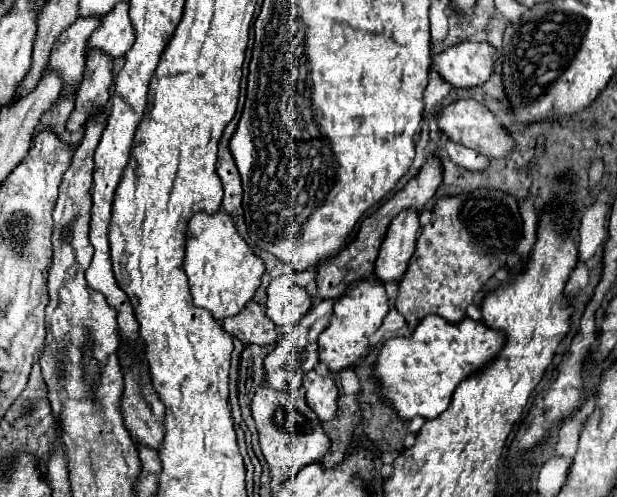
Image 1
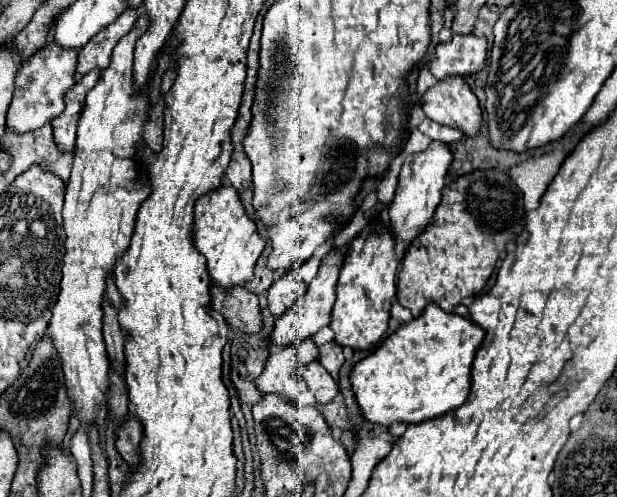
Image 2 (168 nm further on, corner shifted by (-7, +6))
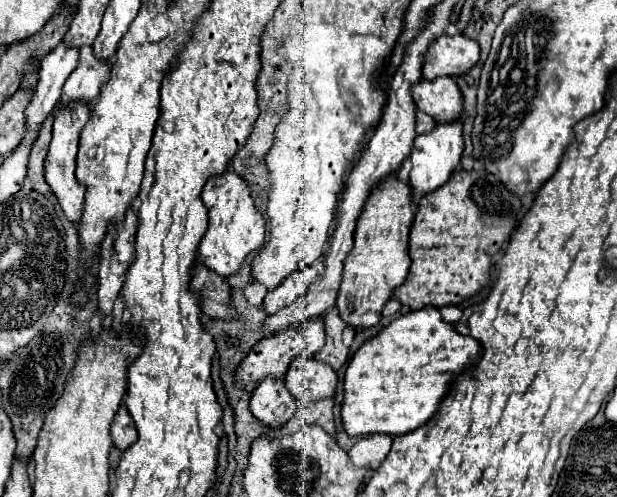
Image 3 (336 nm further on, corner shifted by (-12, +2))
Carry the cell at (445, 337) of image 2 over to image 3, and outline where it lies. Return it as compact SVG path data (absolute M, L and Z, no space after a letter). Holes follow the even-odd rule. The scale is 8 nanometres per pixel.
M434 306L408 312L366 340L352 356L344 374L344 400L340 408L348 436L408 434L428 422L448 392L452 380L480 358L482 348L472 336L462 336L442 322Z

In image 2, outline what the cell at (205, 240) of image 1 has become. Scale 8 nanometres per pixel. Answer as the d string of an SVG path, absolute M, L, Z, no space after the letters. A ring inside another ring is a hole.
M223 184L221 188L203 194L195 202L191 232L195 248L207 258L207 270L215 286L229 292L235 286L245 286L255 276L253 270L265 248L265 240L257 234L255 222L245 214L245 208L233 186Z

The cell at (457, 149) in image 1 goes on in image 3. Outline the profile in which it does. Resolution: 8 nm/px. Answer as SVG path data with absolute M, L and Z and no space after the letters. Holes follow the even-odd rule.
M416 110L416 134L430 132L430 130L434 130L434 126L436 126L434 118L430 118L430 116L424 114L422 110Z

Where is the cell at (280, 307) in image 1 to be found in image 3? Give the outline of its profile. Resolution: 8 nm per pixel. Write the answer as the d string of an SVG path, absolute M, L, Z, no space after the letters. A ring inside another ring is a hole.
M296 270L292 272L280 286L276 286L274 290L270 290L264 298L264 312L266 314L274 314L284 306L290 306L298 296L306 294L308 290L308 278L304 274L304 270Z

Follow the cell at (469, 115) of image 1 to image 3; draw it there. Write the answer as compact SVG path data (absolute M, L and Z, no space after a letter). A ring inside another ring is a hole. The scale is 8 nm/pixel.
M450 76L436 80L420 80L412 86L416 108L436 118L436 122L454 122L462 114L462 92Z

